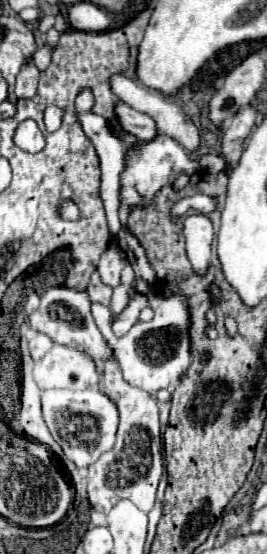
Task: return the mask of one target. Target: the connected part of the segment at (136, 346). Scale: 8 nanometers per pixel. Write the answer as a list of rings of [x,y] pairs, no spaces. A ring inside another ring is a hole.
[[[148,294],[150,306],[154,308],[154,318],[150,322],[138,322],[130,328],[130,332],[122,338],[114,338],[112,330],[108,328],[108,319],[112,319],[110,309],[102,304],[94,303],[91,306],[91,313],[102,330],[104,338],[108,340],[108,346],[112,348],[122,376],[130,386],[142,388],[150,394],[174,386],[190,366],[190,340],[188,340],[188,306],[184,296],[170,296],[162,298],[158,294]]]

